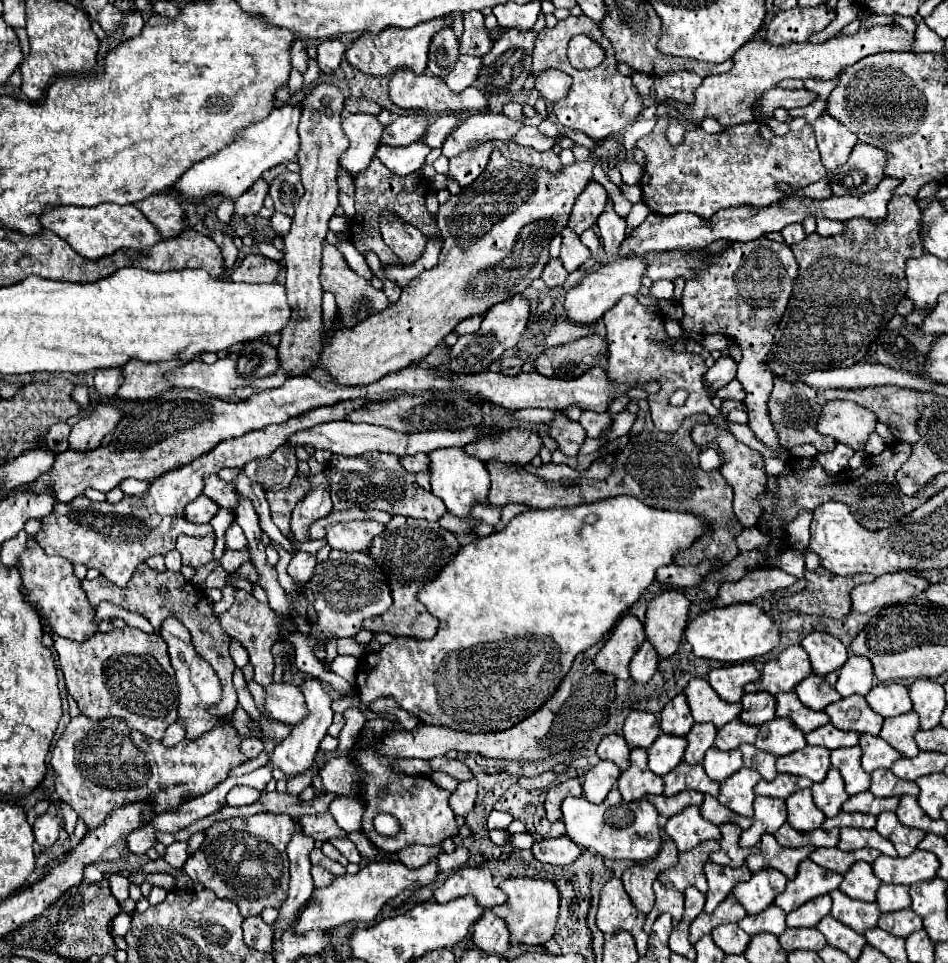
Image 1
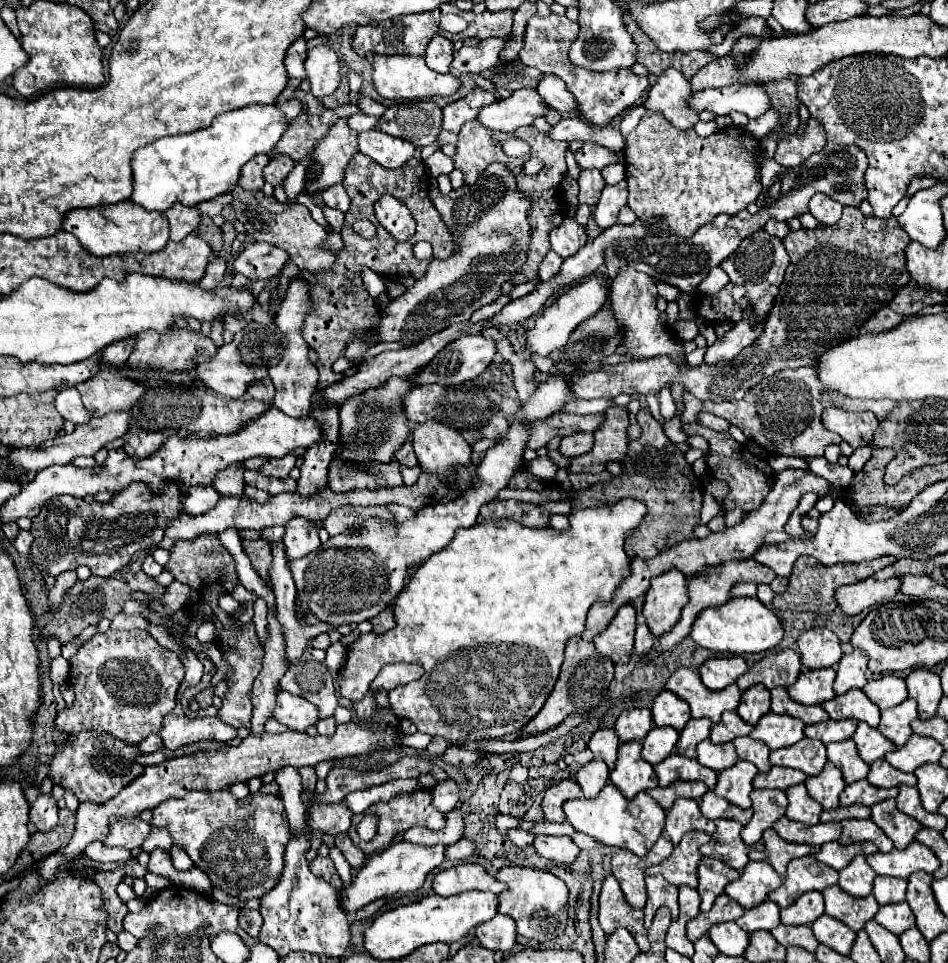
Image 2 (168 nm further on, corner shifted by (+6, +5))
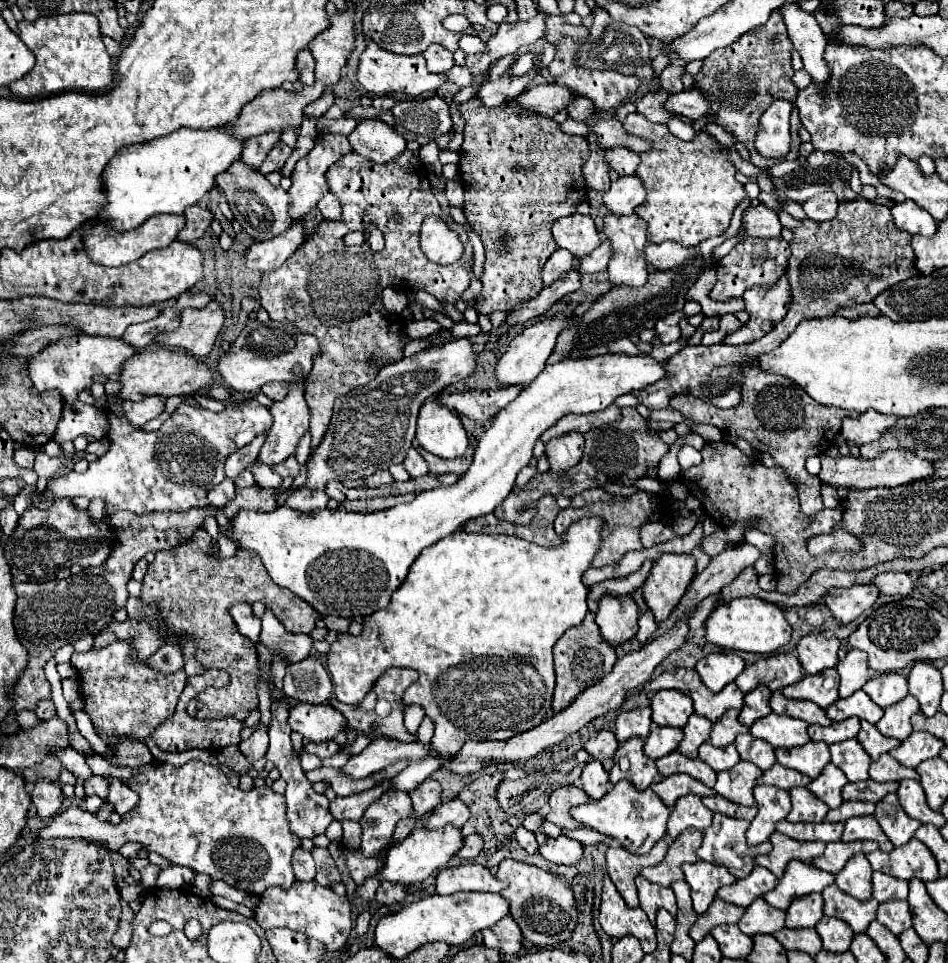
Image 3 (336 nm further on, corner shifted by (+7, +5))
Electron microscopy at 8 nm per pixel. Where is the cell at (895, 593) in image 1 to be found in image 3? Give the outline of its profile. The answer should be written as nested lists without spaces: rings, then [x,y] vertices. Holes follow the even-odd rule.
[[[873,584],[851,586],[851,588],[831,588],[825,594],[825,604],[841,624],[849,624],[857,620],[867,608],[871,608],[877,596],[879,592],[877,588],[873,588]]]

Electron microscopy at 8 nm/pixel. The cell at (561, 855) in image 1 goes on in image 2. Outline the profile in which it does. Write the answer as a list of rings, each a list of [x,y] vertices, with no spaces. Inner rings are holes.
[[[536,836],[534,848],[540,856],[558,864],[572,864],[580,854],[580,848],[568,836]]]

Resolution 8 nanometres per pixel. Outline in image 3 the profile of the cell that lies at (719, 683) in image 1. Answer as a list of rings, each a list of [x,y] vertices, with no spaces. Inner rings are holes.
[[[715,652],[697,662],[695,670],[701,676],[701,682],[711,690],[719,692],[725,684],[733,682],[745,668],[743,658],[733,652]]]

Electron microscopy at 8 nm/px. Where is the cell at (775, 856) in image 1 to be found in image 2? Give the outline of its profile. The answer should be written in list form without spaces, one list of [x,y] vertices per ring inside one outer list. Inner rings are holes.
[[[772,828],[764,832],[764,844],[766,844],[766,850],[764,852],[752,850],[750,860],[764,860],[764,862],[772,864],[774,870],[780,874],[780,878],[786,876],[786,866],[788,866],[790,860],[806,856],[806,854],[812,854],[812,852],[818,850],[814,846],[808,846],[808,844],[786,842]]]

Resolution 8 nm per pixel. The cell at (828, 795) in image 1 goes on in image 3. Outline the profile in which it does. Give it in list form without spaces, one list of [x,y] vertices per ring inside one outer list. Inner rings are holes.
[[[827,764],[823,772],[807,786],[817,798],[821,798],[829,808],[837,808],[843,798],[841,798],[841,788],[847,784],[847,778],[843,776],[841,768],[835,764]]]

